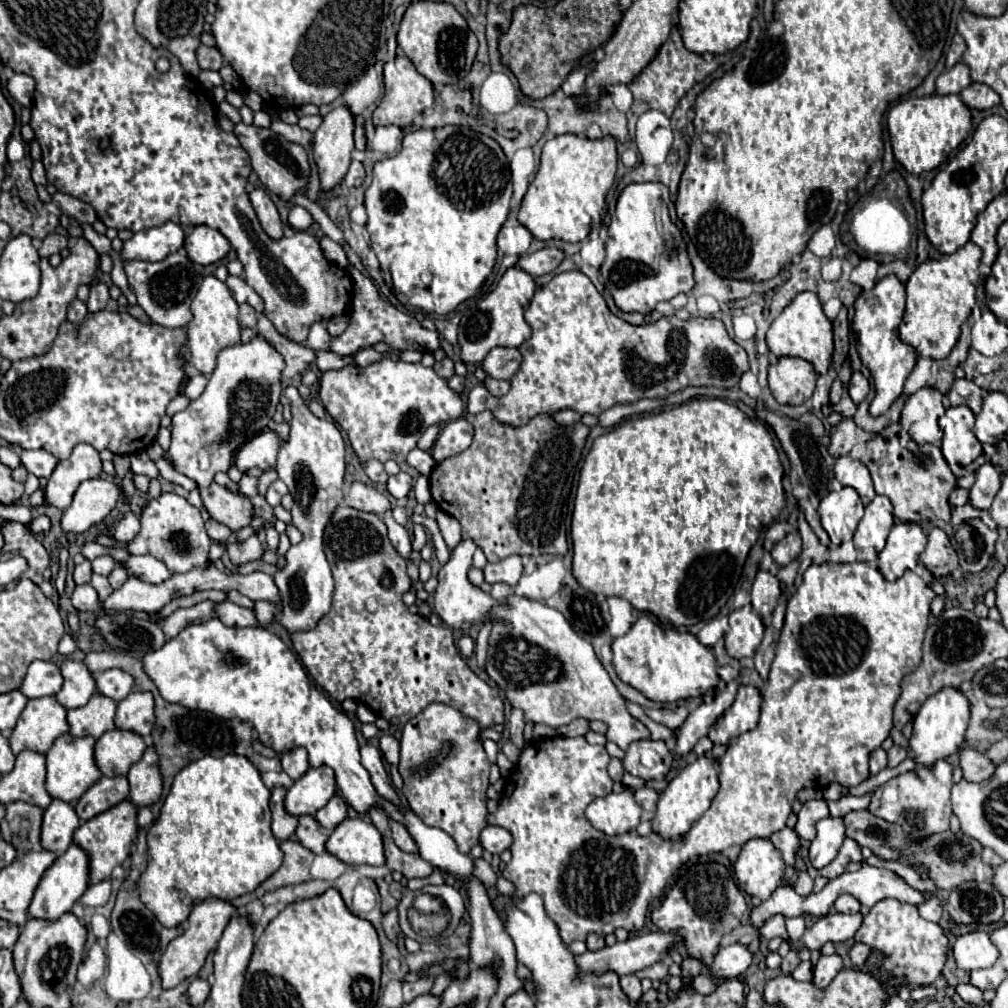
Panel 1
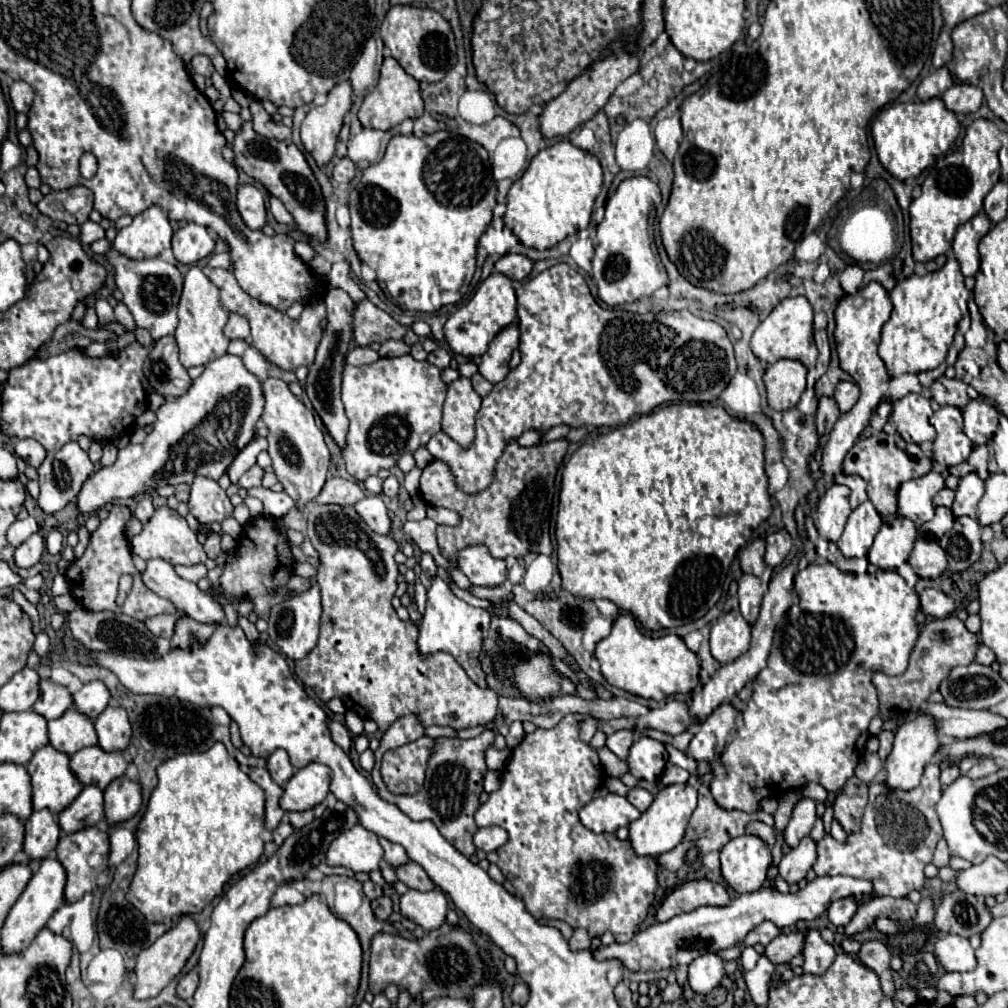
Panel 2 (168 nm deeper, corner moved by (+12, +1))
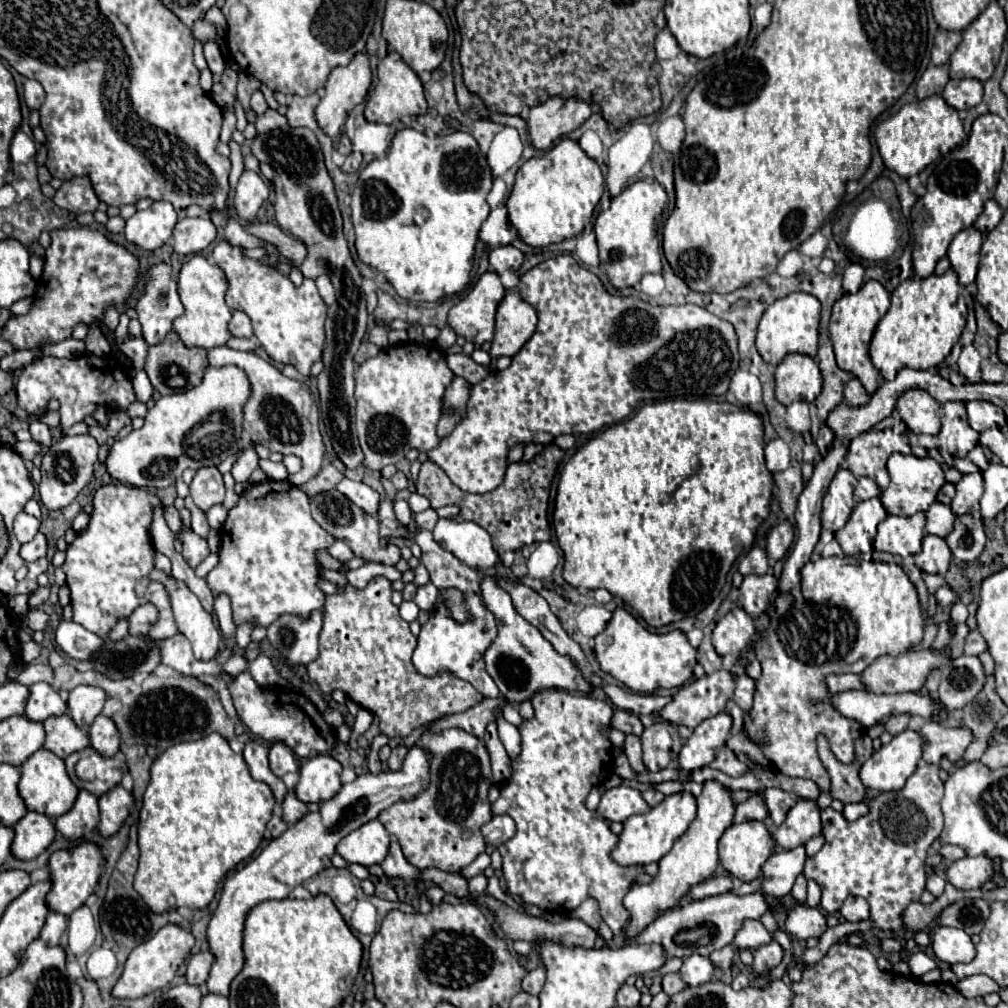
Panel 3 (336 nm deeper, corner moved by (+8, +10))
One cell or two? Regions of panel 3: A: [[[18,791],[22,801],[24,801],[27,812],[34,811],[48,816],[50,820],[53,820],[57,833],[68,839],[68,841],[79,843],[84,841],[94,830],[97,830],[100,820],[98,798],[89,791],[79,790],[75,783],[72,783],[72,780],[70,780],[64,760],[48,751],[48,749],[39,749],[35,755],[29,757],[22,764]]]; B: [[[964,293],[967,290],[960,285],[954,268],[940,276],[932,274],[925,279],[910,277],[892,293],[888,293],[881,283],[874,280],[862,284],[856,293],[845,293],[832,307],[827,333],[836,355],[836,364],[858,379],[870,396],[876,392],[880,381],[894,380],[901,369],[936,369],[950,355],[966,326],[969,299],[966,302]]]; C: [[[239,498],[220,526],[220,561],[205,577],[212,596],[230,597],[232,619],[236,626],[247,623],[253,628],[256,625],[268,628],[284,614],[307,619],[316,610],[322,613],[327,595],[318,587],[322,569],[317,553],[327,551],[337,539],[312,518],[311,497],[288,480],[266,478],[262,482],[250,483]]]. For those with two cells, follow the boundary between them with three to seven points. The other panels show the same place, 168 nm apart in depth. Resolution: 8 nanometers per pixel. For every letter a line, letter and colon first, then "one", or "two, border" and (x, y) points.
A: two, border (79, 790), (71, 806), (65, 812), (52, 819)
B: two, border (891, 293), (889, 306), (875, 325), (867, 351), (871, 364), (882, 379)
C: one

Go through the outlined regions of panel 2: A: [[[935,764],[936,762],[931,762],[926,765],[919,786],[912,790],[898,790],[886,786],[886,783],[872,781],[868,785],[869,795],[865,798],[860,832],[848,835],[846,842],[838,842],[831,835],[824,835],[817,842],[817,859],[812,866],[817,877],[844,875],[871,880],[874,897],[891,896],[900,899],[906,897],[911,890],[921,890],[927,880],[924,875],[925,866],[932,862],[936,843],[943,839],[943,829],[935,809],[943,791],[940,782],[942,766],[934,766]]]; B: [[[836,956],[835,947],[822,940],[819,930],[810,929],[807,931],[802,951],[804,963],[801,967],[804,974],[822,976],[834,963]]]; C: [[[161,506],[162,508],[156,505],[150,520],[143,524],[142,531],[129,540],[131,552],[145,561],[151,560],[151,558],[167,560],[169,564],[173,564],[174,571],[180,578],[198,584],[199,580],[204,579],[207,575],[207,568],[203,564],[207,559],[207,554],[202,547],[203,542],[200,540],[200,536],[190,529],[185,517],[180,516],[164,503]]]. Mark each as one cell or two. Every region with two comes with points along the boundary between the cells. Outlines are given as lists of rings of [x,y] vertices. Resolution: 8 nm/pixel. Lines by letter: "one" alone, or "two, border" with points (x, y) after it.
A: one
B: one
C: two, border (202, 563), (199, 562), (192, 565), (176, 563), (173, 565)

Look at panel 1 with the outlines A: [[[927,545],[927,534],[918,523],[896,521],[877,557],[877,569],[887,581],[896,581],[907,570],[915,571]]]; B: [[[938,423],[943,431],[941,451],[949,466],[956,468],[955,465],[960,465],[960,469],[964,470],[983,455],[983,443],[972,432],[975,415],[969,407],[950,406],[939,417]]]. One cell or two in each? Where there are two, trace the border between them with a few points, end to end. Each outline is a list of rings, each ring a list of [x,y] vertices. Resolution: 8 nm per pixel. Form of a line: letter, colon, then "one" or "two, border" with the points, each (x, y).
A: one
B: one

